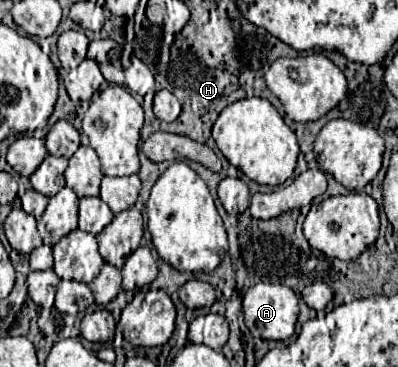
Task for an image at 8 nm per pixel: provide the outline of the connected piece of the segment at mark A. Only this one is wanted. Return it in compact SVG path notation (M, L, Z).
M256 284L243 297L244 322L252 336L266 340L288 340L294 334L294 324L298 316L298 296L284 284Z

